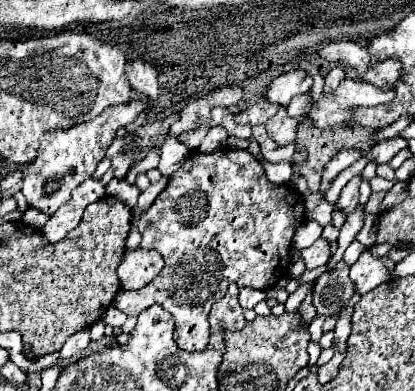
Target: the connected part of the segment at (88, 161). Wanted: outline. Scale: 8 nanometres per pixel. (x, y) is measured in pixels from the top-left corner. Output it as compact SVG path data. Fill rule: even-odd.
M132 99L132 103L108 107L106 111L102 111L102 115L94 117L90 123L80 123L66 131L50 131L50 133L42 135L38 159L34 163L26 165L28 169L26 169L24 183L22 183L22 193L28 201L28 205L46 215L52 215L56 209L60 209L70 199L70 193L84 179L88 179L94 173L96 165L104 159L106 149L114 141L118 127L130 125L140 113L148 111L150 107L152 107L152 103Z

